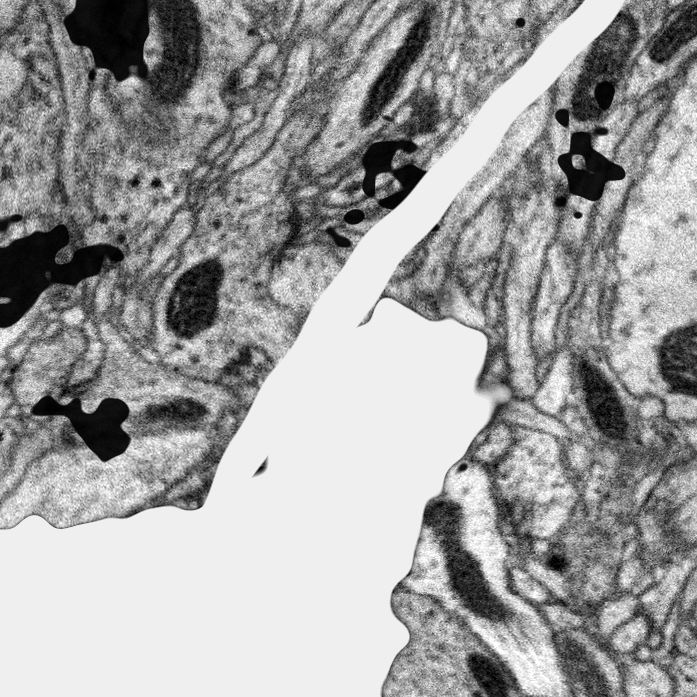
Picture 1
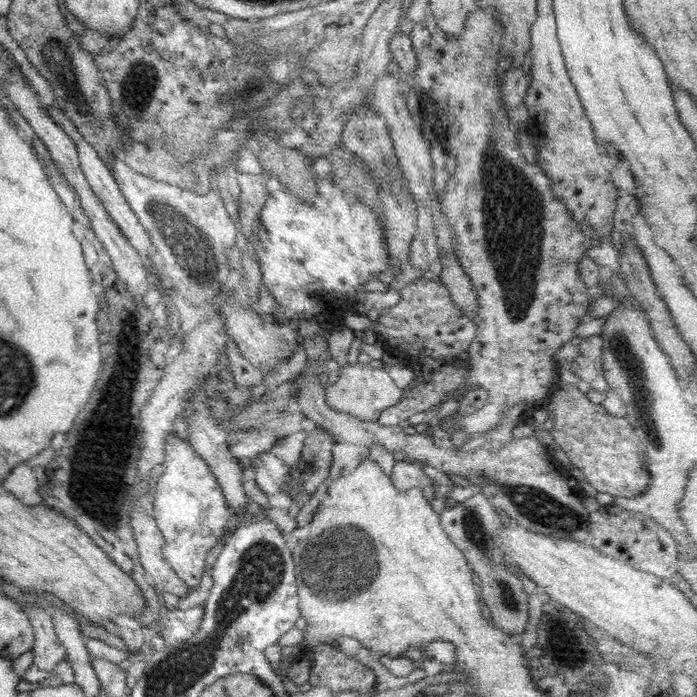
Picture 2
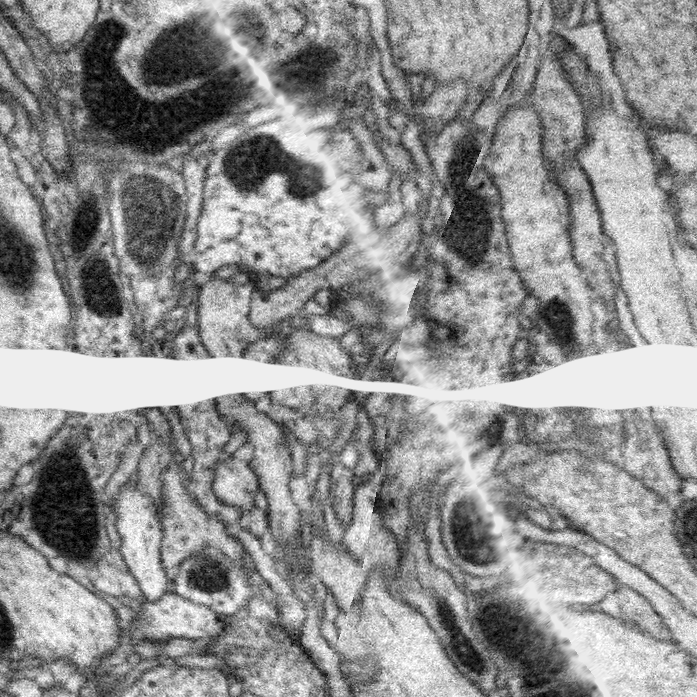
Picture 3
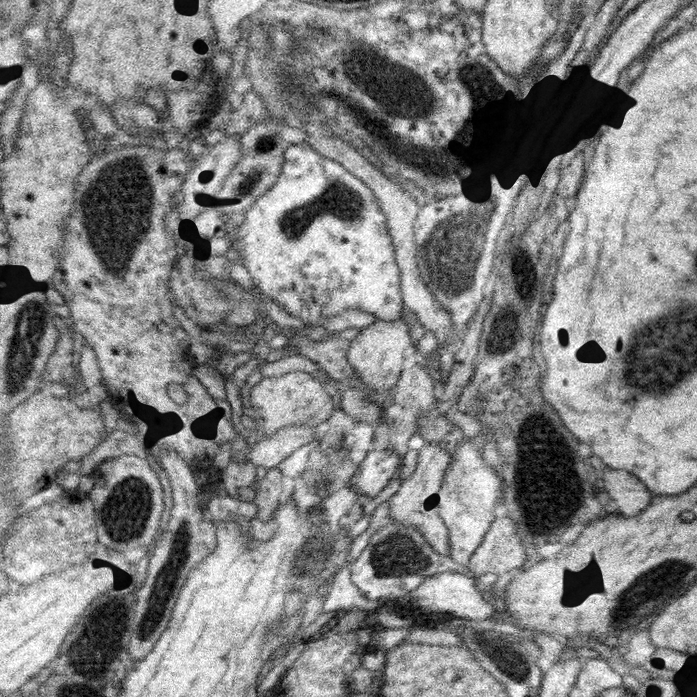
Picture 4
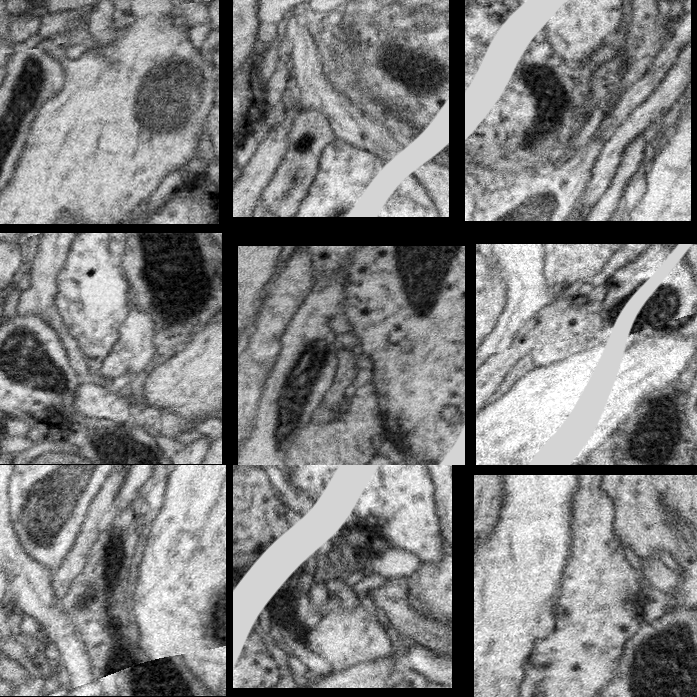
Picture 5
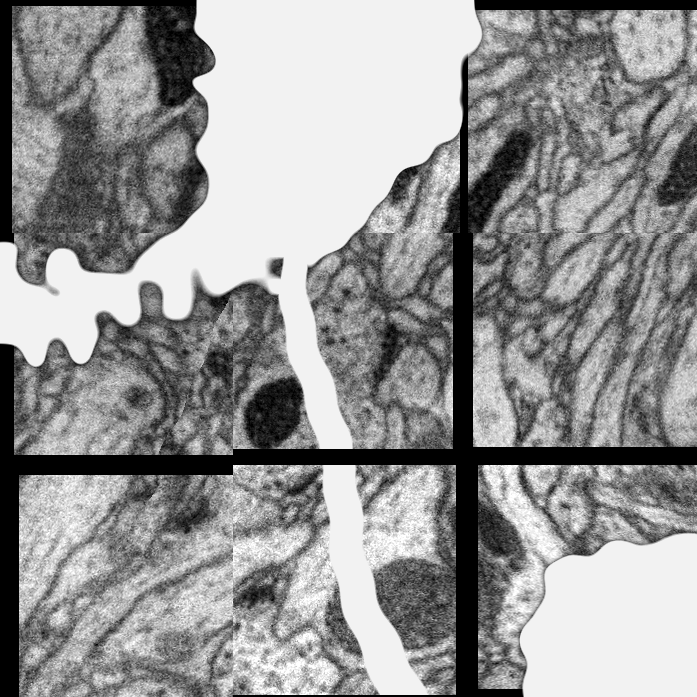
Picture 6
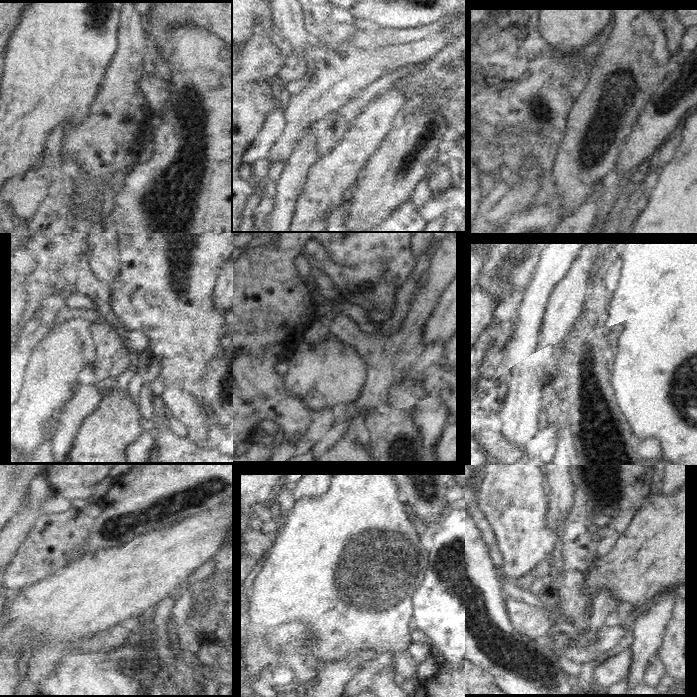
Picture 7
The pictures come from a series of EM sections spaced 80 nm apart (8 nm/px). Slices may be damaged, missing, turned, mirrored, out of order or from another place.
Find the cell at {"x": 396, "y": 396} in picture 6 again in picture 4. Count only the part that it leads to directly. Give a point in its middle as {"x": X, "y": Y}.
{"x": 295, "y": 399}

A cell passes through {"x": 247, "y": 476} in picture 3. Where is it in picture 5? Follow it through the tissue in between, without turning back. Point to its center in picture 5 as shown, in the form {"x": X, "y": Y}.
{"x": 6, "y": 262}

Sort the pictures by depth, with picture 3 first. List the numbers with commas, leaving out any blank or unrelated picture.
3, 4, 5, 2, 7, 1, 6

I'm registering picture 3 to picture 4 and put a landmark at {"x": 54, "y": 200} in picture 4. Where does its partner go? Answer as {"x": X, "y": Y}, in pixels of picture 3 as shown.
{"x": 520, "y": 202}

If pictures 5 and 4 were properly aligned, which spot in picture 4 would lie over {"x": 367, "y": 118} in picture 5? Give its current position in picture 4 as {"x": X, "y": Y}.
{"x": 340, "y": 128}

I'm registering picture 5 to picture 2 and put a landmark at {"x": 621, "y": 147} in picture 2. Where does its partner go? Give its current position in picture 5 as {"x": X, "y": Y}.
{"x": 530, "y": 625}

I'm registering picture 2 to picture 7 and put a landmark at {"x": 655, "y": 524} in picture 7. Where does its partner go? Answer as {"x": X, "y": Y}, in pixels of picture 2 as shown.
{"x": 45, "y": 522}

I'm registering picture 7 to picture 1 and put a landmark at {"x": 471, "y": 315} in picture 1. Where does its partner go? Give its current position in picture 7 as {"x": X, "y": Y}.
{"x": 447, "y": 355}

